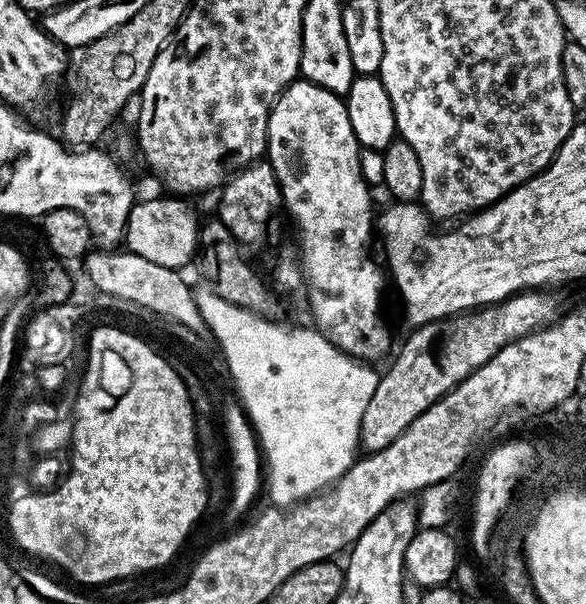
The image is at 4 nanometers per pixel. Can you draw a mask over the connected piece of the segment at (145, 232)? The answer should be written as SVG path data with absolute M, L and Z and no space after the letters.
M164 195L158 200L138 199L134 203L126 228L127 248L128 251L139 254L139 258L147 258L147 262L181 270L184 269L184 264L189 264L192 260L194 263L198 255L199 245L202 243L202 225L199 220L197 224L197 216L193 213L192 206L181 201L184 199Z

